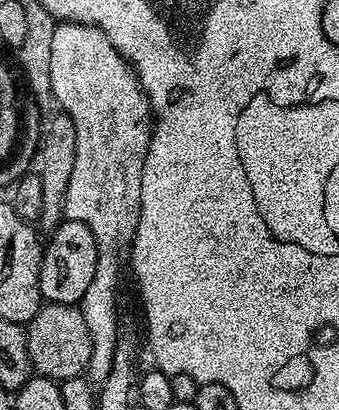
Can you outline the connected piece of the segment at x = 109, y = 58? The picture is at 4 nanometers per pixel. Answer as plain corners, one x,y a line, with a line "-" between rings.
64,21
58,23
55,27
55,35
52,42
51,91
53,93
53,100
58,105
59,103
62,104
59,106
70,114
72,123
76,127
76,164
72,166
72,180
68,182
68,195
64,195
62,216
68,221
84,223
84,227
88,227
88,231
92,231
92,235
98,244
96,275
92,277
92,284
88,287
88,291
84,291
80,308
84,315
84,323
88,323
88,331
92,335
92,359
90,360
88,376
91,381
100,383
110,374
110,368
114,362
114,353
120,348
120,341
118,341
118,272
121,271
122,265
124,269
124,261
123,258
122,261
118,258
118,252
122,248
123,252
127,247
133,245
136,227
140,219
140,179
144,175
144,163
146,162
148,147
152,140
150,100
146,98
146,92
142,89
142,84
138,82
138,77
134,74
134,69
122,58
120,51
116,51
116,47
108,39
108,35
104,35
104,31
100,31
95,25
82,25
78,21

